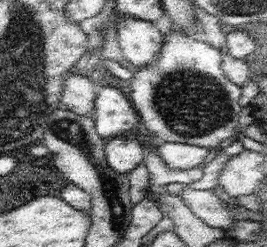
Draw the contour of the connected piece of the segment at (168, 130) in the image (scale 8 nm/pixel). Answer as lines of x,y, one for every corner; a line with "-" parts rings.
182,31
165,32
166,41
162,45
162,53
157,60
148,65
133,69
131,79
130,101
138,113
146,130
160,137
165,142
183,143
220,149
235,136
239,123
241,107
241,87
232,83
223,72
222,53
205,43
199,36
184,35

